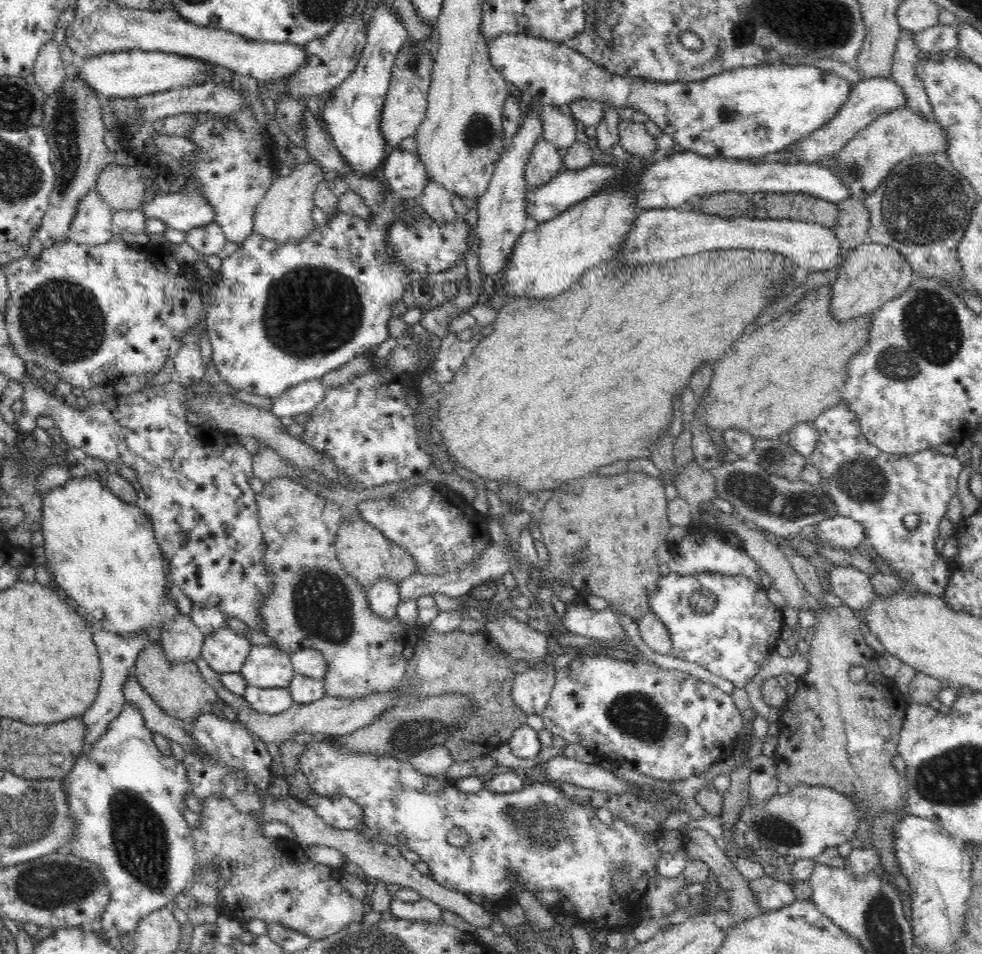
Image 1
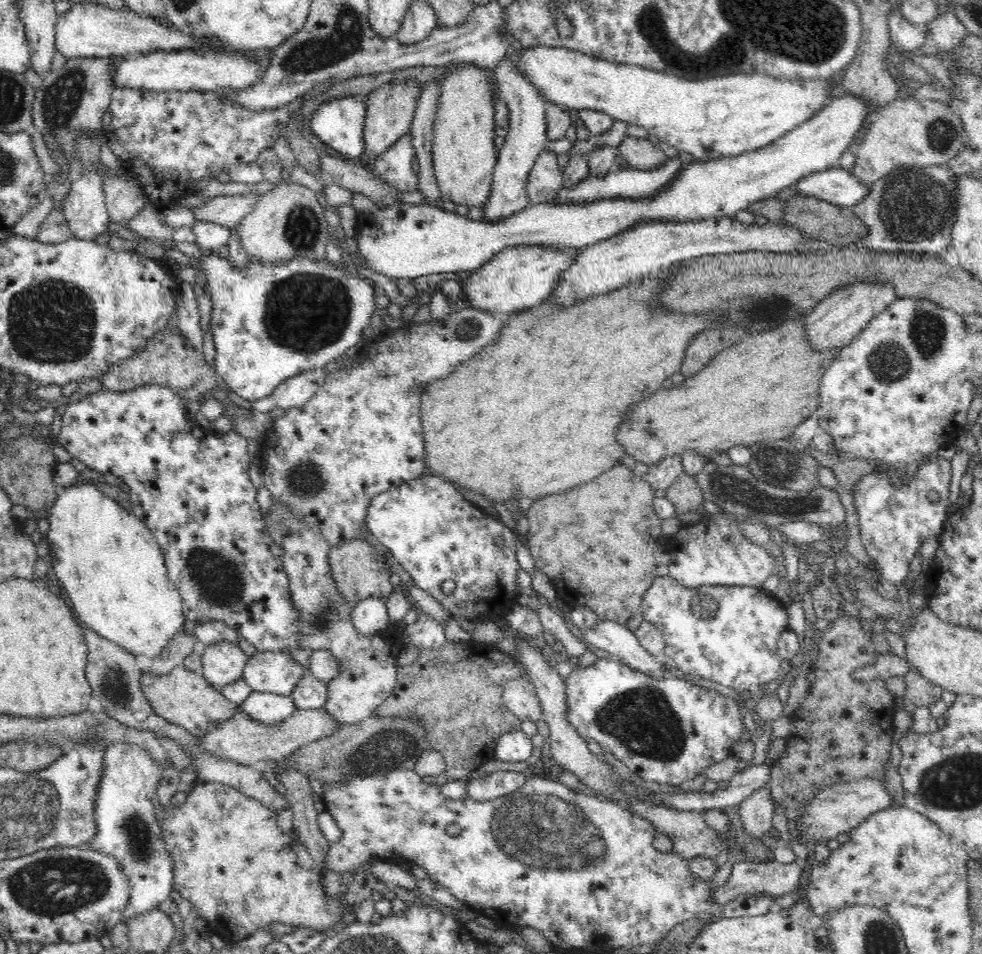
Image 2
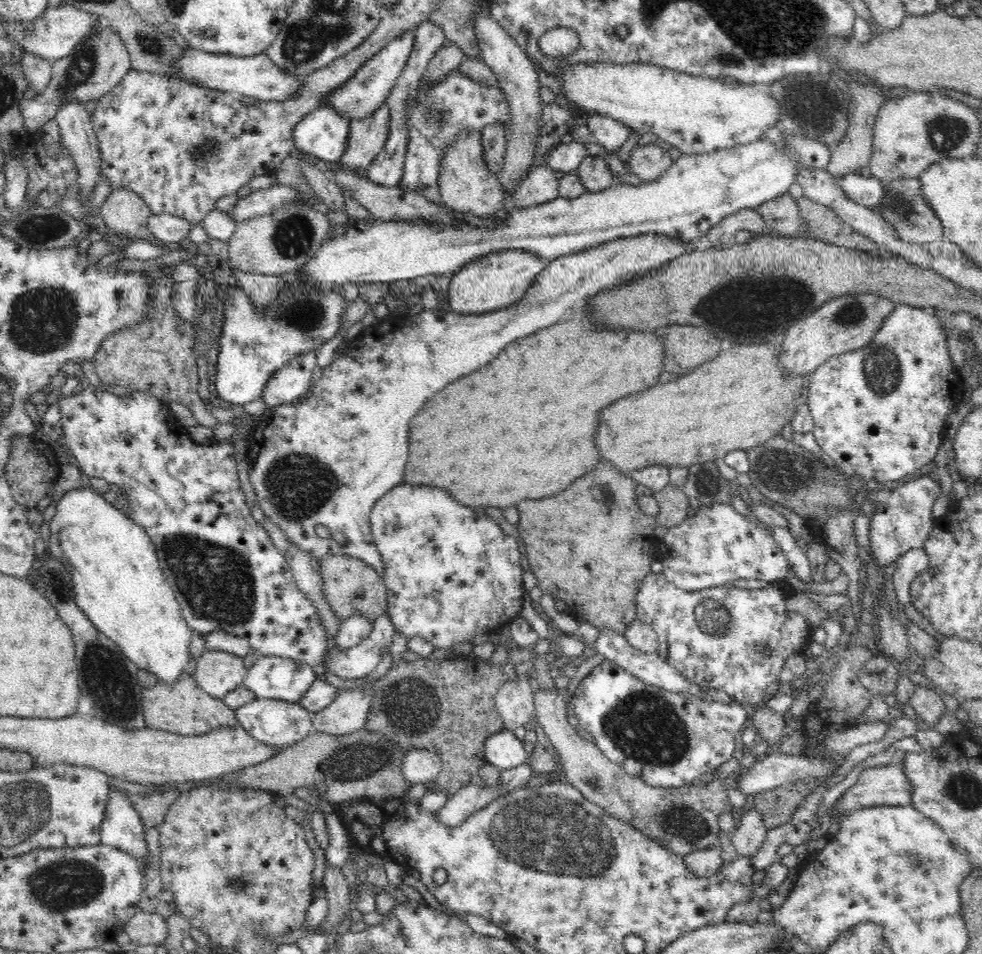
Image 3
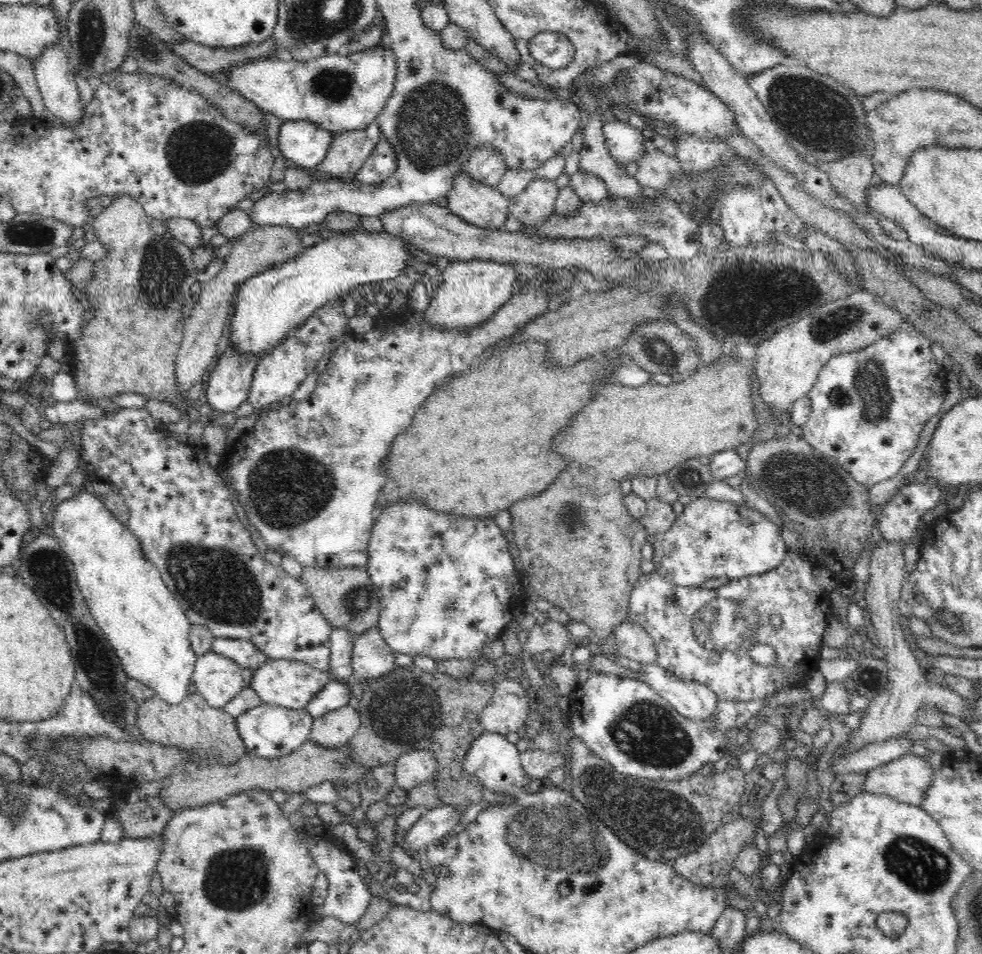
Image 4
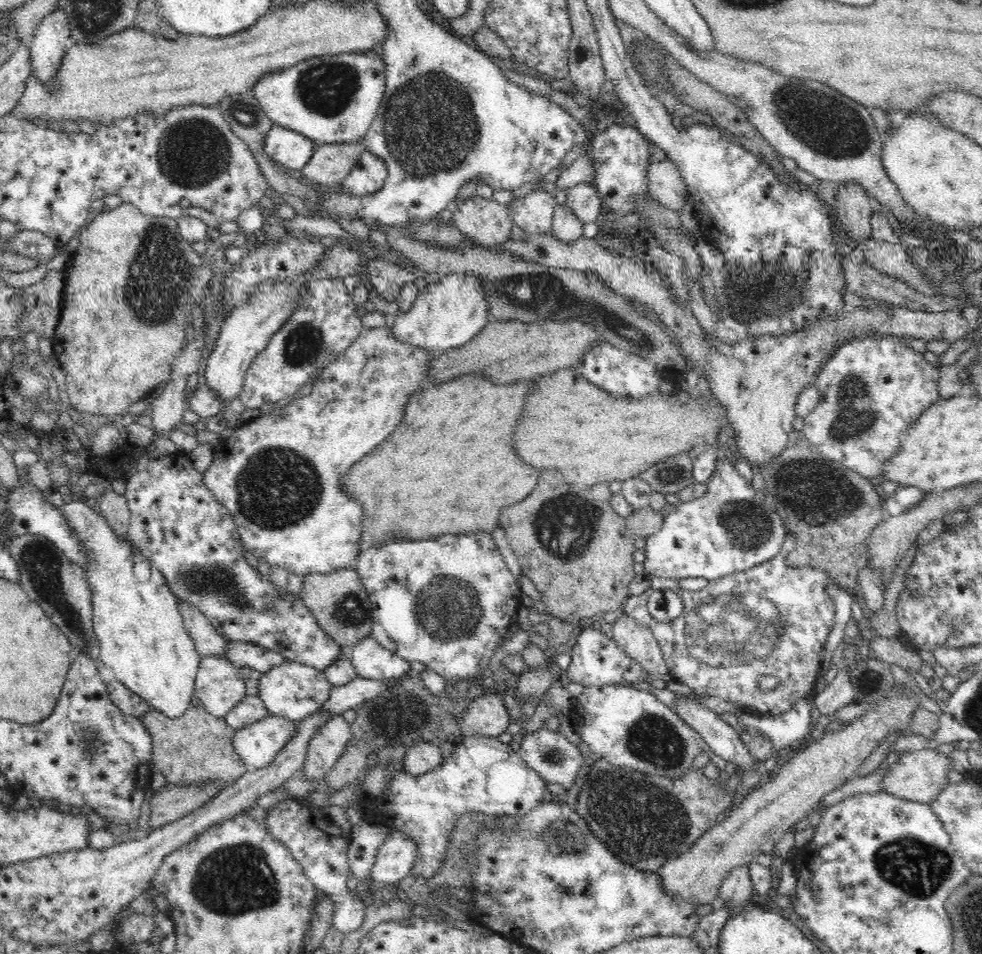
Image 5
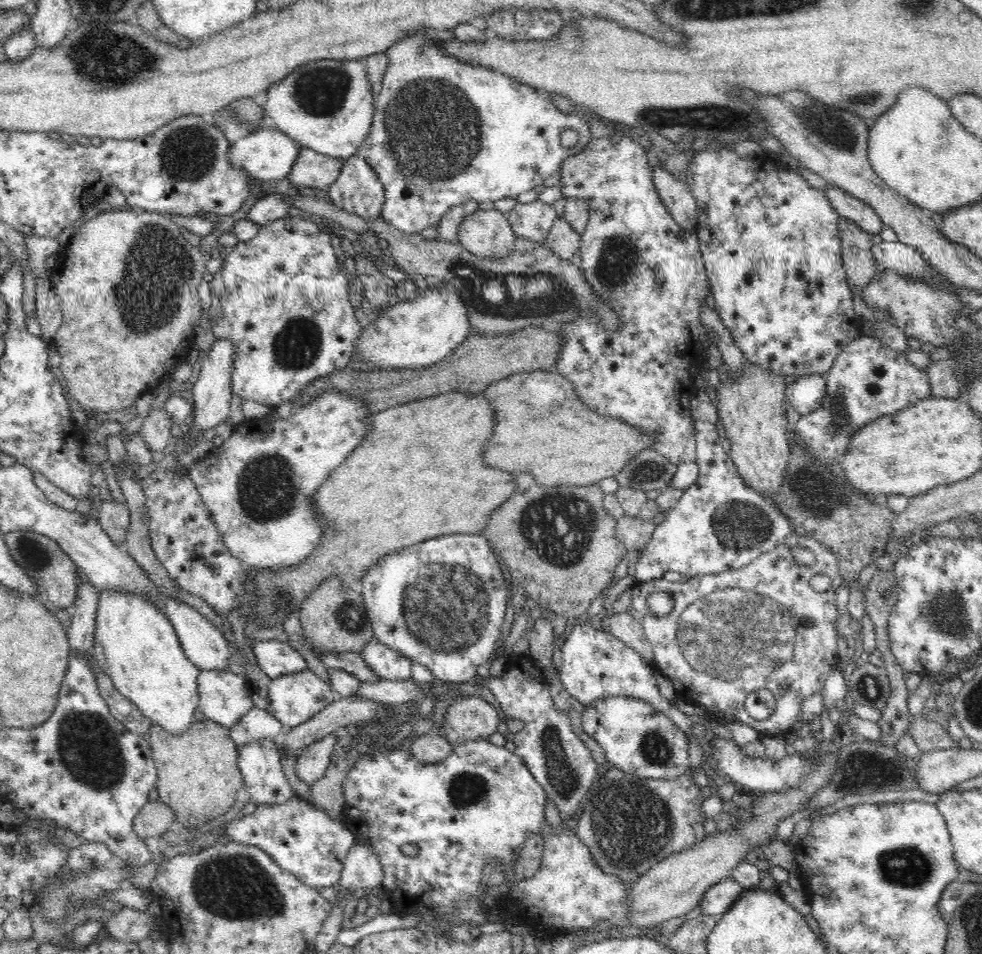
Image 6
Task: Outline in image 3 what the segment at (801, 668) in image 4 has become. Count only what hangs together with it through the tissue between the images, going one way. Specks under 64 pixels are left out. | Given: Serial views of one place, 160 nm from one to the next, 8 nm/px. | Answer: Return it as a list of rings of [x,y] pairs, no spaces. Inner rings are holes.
[[[650,572],[643,578],[641,585],[639,586],[639,592],[636,596],[636,619],[649,625],[658,636],[660,644],[656,654],[658,654],[658,656],[660,656],[660,658],[662,658],[662,660],[667,664],[674,666],[685,678],[688,678],[688,680],[694,683],[700,684],[700,686],[724,690],[724,692],[731,696],[733,702],[740,703],[741,705],[752,709],[764,703],[764,694],[766,694],[766,690],[770,688],[770,684],[772,684],[772,682],[778,681],[777,678],[782,674],[784,664],[795,655],[803,655],[804,644],[807,646],[808,641],[812,638],[813,628],[806,618],[804,618],[804,615],[800,614],[800,612],[790,613],[786,609],[787,597],[788,595],[791,595],[791,593],[795,593],[794,589],[785,583],[784,580],[770,583],[767,588],[761,589],[744,589],[734,587],[732,585],[724,585],[722,587],[712,587],[696,590],[695,592],[687,592],[678,588],[675,584],[668,582],[665,579],[665,574],[663,572]],[[672,644],[686,646],[686,648],[689,647],[689,656],[682,658],[682,660],[678,660],[680,656],[670,656],[670,646],[672,646]]]

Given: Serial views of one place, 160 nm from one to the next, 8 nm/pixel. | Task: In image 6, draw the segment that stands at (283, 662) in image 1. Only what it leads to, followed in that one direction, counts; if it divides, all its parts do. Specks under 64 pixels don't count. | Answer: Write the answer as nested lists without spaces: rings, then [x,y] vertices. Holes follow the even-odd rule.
[[[308,669],[305,672],[296,672],[271,679],[268,688],[273,715],[281,722],[283,727],[288,728],[298,727],[300,724],[308,722],[337,697],[333,694],[330,685]]]

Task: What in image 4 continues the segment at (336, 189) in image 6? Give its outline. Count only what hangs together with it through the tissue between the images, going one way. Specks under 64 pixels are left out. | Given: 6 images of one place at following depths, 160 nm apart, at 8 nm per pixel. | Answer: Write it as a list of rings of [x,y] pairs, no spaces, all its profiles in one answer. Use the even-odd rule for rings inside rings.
[[[382,138],[352,179],[359,185],[380,185],[394,176],[396,169],[396,153],[390,143]]]

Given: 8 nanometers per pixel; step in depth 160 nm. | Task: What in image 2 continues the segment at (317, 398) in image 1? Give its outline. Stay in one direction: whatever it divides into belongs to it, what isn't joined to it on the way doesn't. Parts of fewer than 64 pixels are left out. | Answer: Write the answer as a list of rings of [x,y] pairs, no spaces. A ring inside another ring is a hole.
[[[316,370],[301,372],[281,382],[272,395],[252,402],[251,408],[263,413],[274,408],[298,408],[312,399],[320,385],[324,384],[325,377],[326,374]]]

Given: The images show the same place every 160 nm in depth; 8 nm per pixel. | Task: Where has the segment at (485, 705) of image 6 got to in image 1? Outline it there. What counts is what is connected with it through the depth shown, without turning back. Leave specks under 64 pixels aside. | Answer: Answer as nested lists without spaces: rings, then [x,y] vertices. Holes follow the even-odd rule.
[[[545,662],[540,667],[516,675],[511,690],[516,706],[527,715],[541,715],[550,700],[557,674],[554,664]]]

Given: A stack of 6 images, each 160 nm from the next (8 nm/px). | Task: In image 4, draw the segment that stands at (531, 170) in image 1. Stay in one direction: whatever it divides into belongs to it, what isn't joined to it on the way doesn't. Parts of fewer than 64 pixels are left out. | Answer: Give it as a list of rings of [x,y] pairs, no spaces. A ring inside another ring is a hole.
[[[535,179],[517,196],[508,199],[509,214],[525,226],[541,226],[555,212],[560,190],[552,180]]]

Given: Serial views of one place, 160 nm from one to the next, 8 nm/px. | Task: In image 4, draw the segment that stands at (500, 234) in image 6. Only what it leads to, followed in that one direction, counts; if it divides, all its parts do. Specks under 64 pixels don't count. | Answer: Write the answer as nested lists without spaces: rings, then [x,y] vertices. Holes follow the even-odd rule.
[[[464,168],[448,192],[447,201],[452,213],[480,228],[504,229],[509,215],[508,198],[498,188],[472,179]]]

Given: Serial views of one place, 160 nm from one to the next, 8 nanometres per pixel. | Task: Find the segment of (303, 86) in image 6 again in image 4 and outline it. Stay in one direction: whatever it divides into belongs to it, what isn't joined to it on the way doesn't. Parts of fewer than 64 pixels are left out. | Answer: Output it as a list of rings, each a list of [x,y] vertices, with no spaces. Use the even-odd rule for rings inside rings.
[[[382,45],[363,51],[341,51],[307,61],[296,59],[258,58],[240,66],[230,66],[224,81],[230,83],[244,98],[251,100],[259,109],[283,121],[308,121],[332,135],[365,130],[382,113],[394,90],[396,57],[392,49]]]

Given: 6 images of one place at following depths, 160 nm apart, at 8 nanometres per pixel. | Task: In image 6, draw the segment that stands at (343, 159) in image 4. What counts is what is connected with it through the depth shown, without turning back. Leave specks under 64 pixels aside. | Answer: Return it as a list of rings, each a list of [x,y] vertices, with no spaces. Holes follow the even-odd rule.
[[[302,147],[287,178],[290,184],[297,187],[326,190],[340,176],[343,162],[346,161],[320,155],[318,152]]]

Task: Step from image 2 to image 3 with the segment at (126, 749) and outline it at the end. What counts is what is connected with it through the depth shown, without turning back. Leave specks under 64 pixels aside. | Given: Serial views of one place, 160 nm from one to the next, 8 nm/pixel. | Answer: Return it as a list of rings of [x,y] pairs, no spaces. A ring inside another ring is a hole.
[[[111,788],[102,822],[101,843],[132,854],[144,870],[148,854],[144,839],[146,830],[131,802],[132,795],[128,792]]]

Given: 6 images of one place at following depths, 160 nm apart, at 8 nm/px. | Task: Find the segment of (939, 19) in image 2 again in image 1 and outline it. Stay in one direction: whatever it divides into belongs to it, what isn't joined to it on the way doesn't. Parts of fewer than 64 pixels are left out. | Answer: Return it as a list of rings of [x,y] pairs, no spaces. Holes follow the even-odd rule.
[[[935,24],[922,32],[914,33],[914,41],[920,52],[934,53],[954,50],[958,47],[958,24]]]

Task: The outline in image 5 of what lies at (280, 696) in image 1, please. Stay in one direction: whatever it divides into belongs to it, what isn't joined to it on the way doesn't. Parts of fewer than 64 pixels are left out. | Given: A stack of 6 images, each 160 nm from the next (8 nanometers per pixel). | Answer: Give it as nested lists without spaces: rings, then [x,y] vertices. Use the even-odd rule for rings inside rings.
[[[268,714],[236,731],[233,747],[249,770],[257,770],[268,766],[278,756],[286,742],[294,738],[294,732],[296,722]]]

